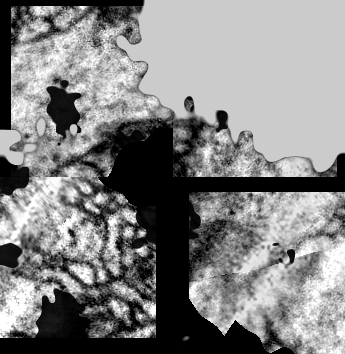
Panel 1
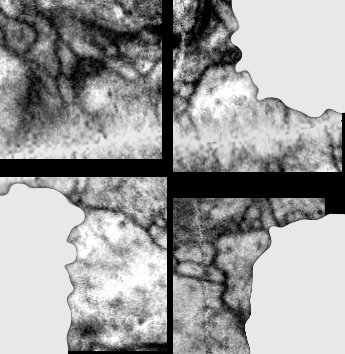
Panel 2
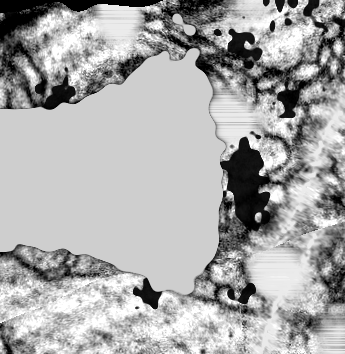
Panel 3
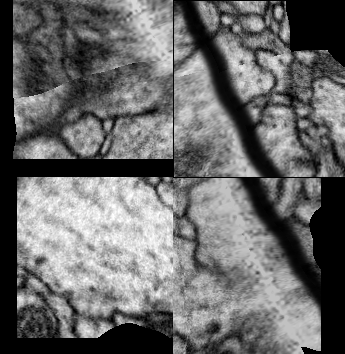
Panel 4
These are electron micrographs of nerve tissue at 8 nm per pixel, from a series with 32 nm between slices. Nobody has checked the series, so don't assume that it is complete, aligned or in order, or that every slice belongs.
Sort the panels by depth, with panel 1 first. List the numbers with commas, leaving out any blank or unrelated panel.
1, 3, 4, 2

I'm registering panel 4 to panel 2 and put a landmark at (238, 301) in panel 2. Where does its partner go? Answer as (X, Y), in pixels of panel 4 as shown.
(213, 260)

